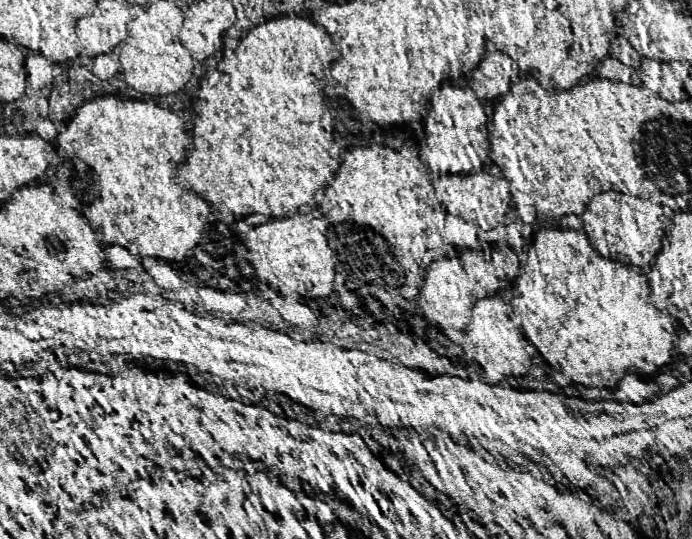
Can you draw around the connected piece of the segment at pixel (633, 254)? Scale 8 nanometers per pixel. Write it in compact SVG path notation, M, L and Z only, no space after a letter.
M606 191L598 193L588 209L582 215L584 231L592 245L600 255L606 259L616 259L622 263L622 257L630 265L648 265L660 253L660 237L662 237L662 211L660 205L646 201L636 195L620 193L620 191Z

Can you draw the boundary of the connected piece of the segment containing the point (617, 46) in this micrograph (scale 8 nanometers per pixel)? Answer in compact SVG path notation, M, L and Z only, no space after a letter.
M616 35L612 39L612 55L616 55L624 65L638 69L640 67L640 53L628 43L624 35Z

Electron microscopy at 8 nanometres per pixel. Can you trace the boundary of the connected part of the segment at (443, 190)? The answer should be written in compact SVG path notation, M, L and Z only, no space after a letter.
M474 171L468 175L440 175L440 179L436 183L436 199L446 207L448 213L458 215L470 223L476 223L480 229L490 229L502 221L502 217L506 215L506 211L510 207L512 197L510 197L510 185L504 177L492 177L484 171Z

